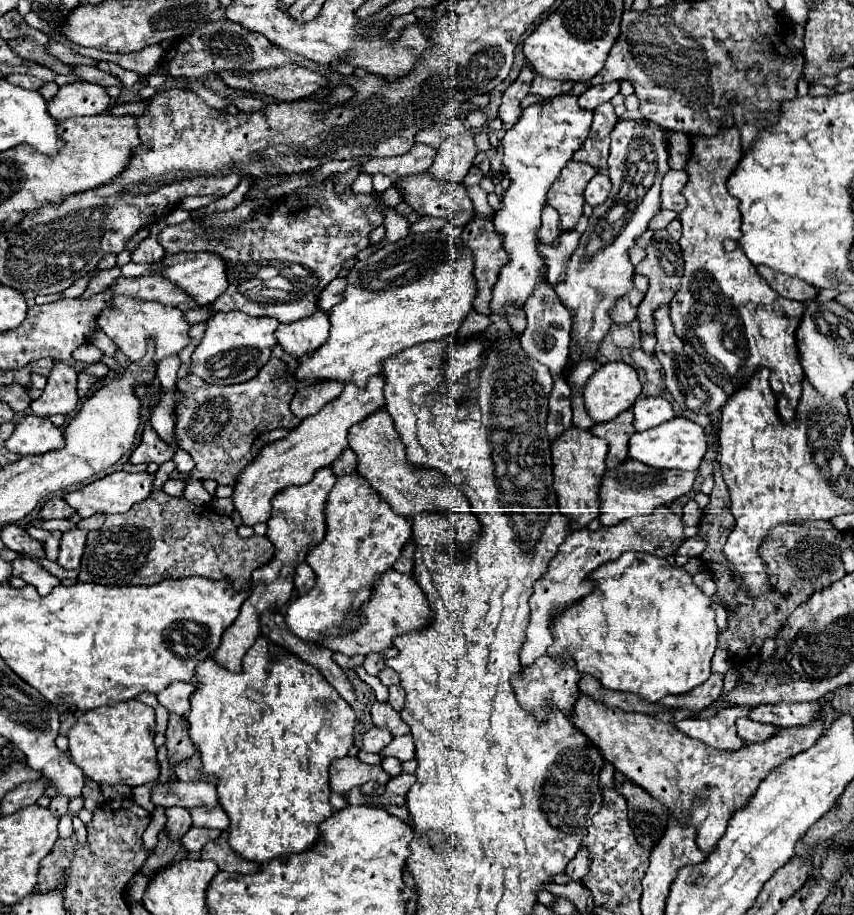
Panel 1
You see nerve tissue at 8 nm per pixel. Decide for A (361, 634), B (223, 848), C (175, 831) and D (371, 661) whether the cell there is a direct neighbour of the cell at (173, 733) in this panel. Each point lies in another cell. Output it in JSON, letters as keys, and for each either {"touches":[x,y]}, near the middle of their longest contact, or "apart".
{"A":"apart","B":"apart","C":"apart","D":"apart"}

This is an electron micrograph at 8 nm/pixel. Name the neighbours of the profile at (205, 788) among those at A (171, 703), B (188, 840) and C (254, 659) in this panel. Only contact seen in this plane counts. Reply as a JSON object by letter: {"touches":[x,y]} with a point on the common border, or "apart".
{"A":"apart","B":"apart","C":{"touches":[217,793]}}

